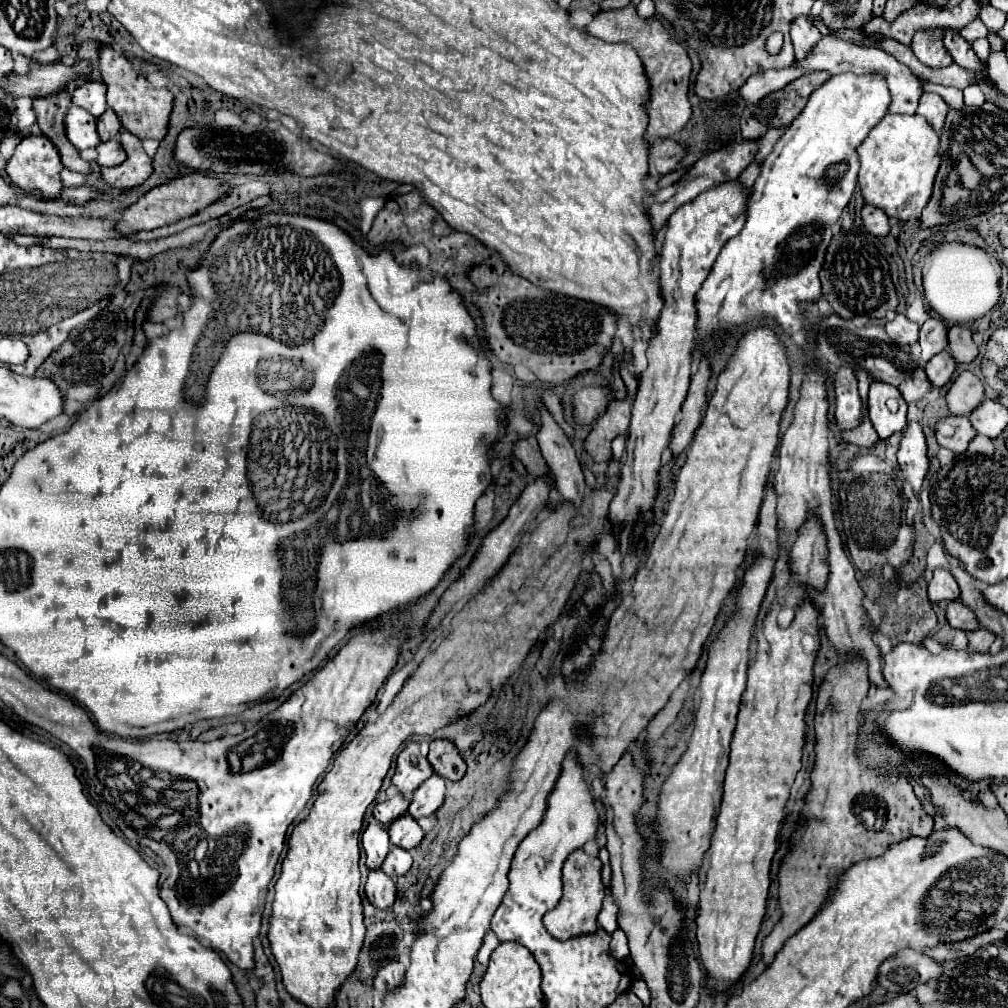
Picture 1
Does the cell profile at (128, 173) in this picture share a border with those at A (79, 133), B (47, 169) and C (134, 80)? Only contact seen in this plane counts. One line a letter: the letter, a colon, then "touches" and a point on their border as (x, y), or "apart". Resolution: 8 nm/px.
A: apart
B: apart
C: touches (130, 133)

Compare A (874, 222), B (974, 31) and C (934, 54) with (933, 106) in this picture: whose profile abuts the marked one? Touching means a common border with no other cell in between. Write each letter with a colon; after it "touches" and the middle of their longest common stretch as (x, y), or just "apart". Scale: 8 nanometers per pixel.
A: touches (929, 122)
B: apart
C: apart

